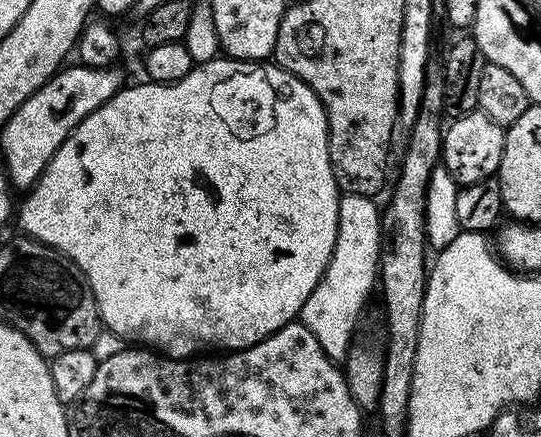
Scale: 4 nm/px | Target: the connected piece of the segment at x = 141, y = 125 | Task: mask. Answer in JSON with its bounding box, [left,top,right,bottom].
[19,56,342,358]

